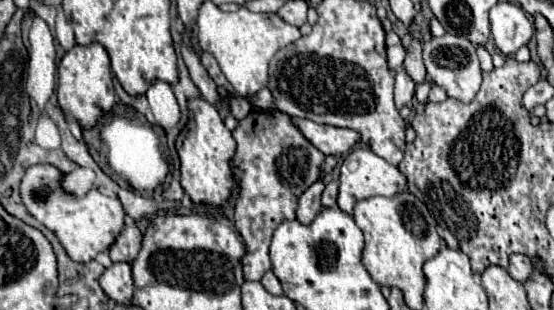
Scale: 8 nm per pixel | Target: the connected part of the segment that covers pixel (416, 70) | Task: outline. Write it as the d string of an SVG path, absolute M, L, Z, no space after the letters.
M412 39L402 67L404 67L404 71L412 77L414 83L422 83L422 81L424 81L426 69L424 69L424 63L422 63L422 43L420 43L420 41Z

